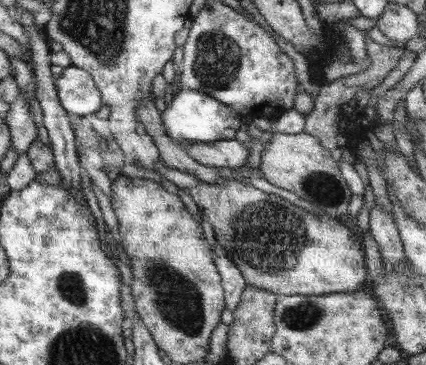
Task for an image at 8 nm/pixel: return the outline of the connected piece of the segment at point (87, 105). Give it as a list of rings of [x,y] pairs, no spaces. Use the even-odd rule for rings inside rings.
[[[73,65],[65,67],[56,79],[61,106],[73,115],[93,115],[103,107],[100,88],[88,71]]]

